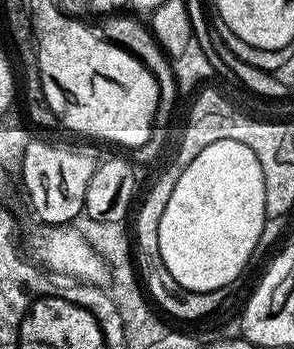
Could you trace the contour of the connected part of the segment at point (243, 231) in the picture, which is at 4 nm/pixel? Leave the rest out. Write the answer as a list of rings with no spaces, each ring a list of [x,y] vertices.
[[[221,142],[221,146],[209,146],[209,150],[205,150],[205,154],[201,154],[201,158],[197,158],[197,162],[193,162],[193,166],[186,170],[185,176],[181,178],[181,182],[174,190],[173,201],[169,203],[169,208],[163,215],[163,220],[159,223],[159,252],[161,260],[167,272],[171,272],[171,276],[175,276],[175,280],[185,290],[194,290],[195,292],[211,292],[218,290],[224,286],[232,287],[233,281],[240,276],[245,270],[245,265],[252,263],[252,253],[255,252],[256,245],[259,244],[259,238],[263,233],[263,226],[266,220],[263,212],[263,188],[261,186],[261,170],[259,169],[259,160],[255,160],[255,155],[251,150],[245,150],[245,146],[237,146],[237,142]]]

